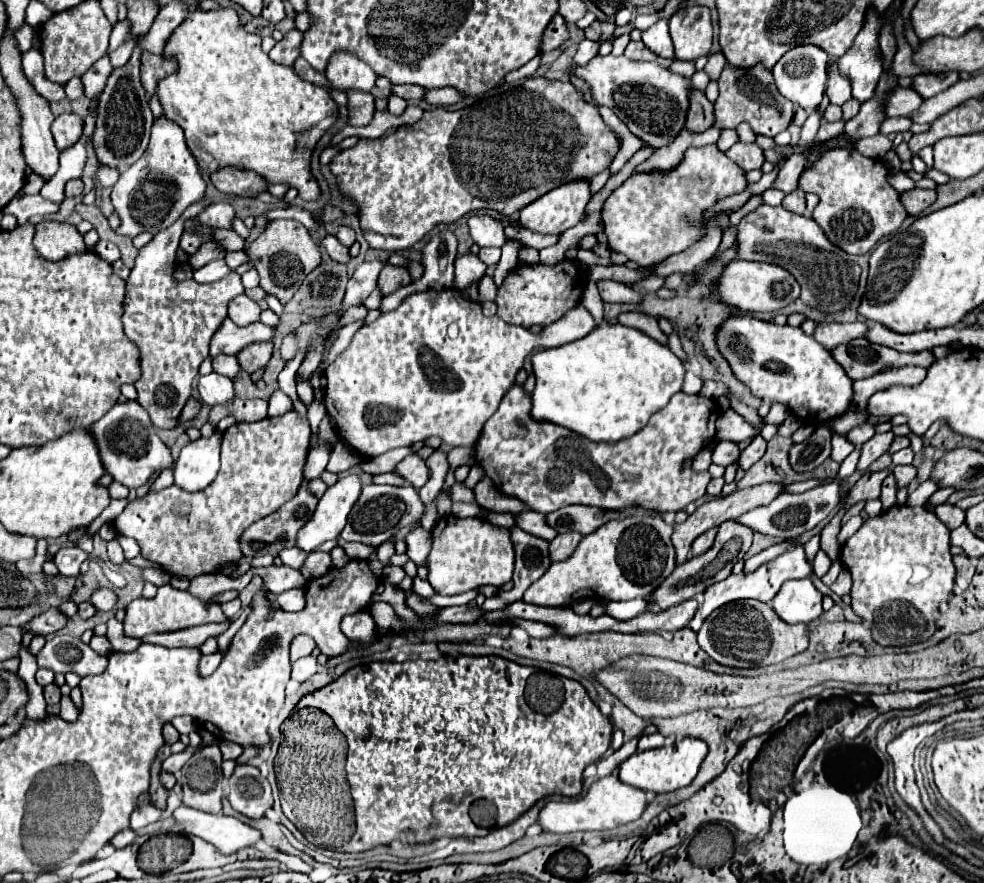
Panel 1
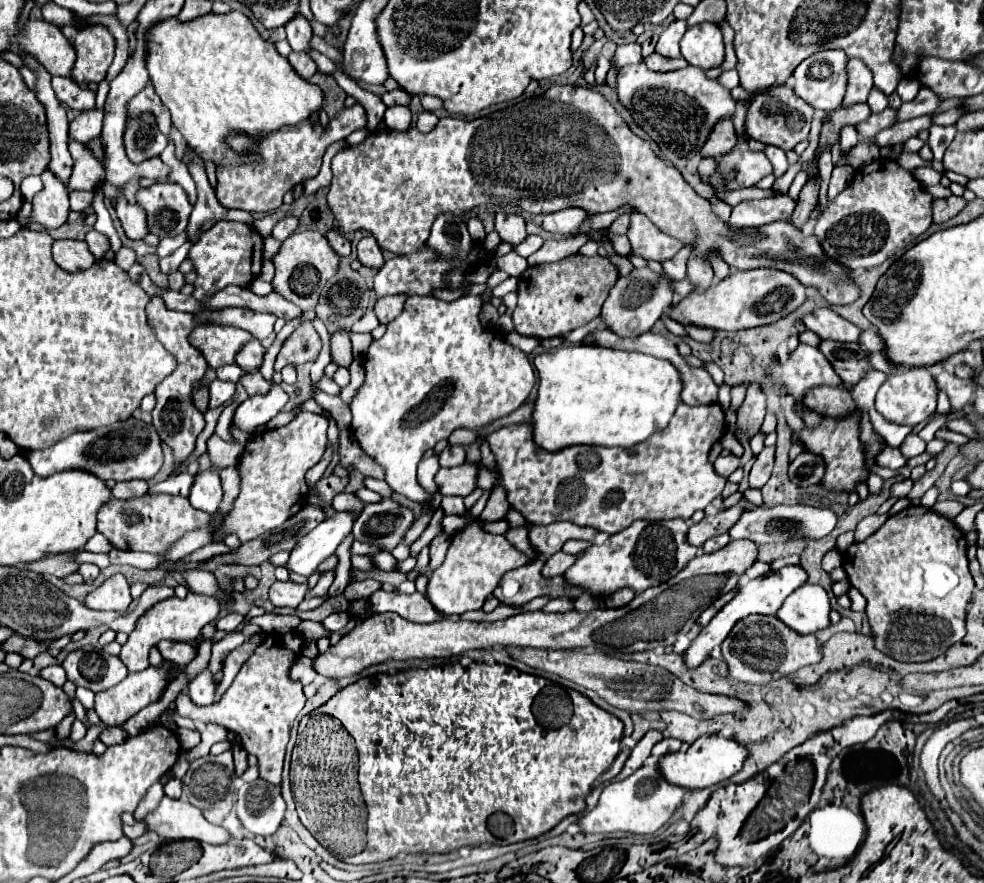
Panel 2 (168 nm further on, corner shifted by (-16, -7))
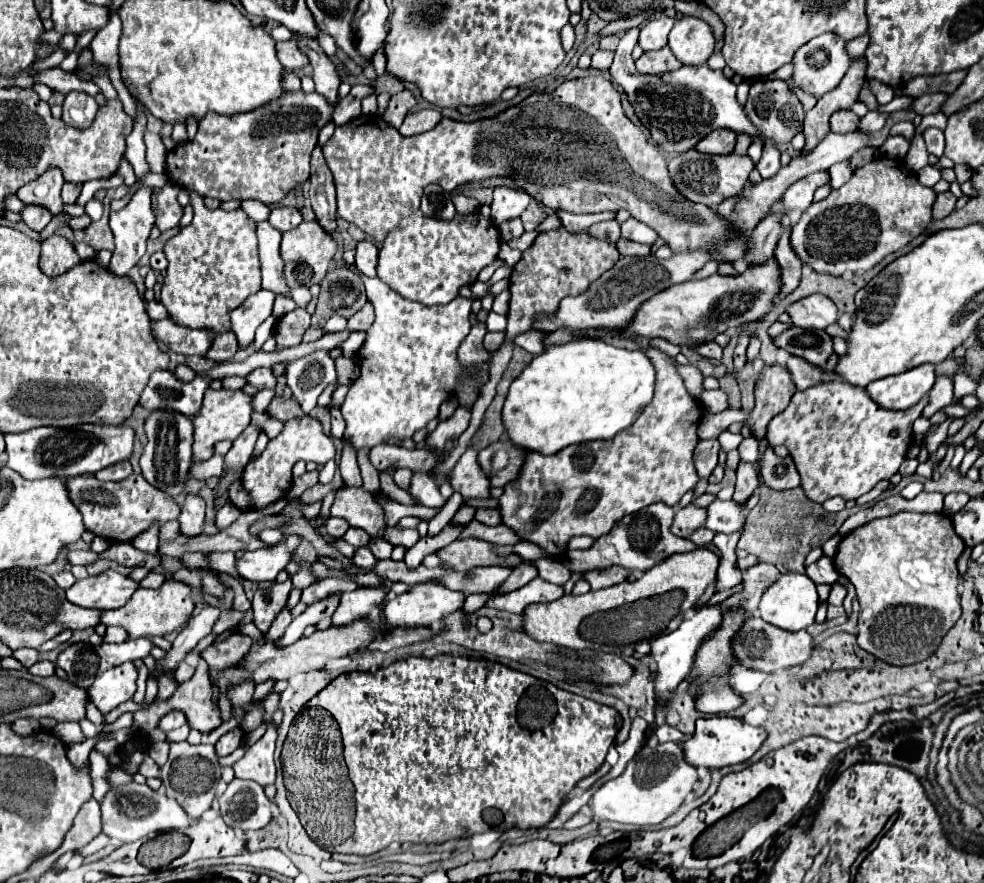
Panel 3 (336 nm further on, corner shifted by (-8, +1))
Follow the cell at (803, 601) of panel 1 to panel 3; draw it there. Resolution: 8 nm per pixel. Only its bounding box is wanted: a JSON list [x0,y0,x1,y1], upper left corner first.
[758,573,818,631]

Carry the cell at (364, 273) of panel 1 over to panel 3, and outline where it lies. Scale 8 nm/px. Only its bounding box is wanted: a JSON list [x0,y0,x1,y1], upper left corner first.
[378,209,502,305]

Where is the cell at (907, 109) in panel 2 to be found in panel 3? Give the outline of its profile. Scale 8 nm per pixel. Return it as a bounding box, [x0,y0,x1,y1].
[856,111,888,133]

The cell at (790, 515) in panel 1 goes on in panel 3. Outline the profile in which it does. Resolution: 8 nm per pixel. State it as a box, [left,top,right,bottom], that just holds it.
[704,499,746,533]

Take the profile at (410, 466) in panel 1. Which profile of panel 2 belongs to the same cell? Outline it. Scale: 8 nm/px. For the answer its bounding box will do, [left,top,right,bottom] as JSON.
[436,463,478,497]

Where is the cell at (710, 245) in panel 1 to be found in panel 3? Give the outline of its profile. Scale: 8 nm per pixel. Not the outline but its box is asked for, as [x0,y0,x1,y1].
[780,171,830,211]

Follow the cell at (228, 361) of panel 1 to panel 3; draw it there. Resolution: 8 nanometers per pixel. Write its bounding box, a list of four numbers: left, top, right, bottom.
[246,367,278,389]

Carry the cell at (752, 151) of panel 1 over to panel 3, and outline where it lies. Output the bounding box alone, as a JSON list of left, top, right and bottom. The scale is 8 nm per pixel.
[668,149,754,207]

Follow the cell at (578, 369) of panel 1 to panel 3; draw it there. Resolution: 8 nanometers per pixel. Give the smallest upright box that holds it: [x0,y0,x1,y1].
[502,339,656,455]

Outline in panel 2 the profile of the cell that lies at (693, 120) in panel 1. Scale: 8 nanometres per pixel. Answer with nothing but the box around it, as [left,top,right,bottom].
[700,119,736,157]

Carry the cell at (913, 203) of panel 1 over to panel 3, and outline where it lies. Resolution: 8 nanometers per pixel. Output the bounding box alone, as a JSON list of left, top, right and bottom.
[932,191,956,219]

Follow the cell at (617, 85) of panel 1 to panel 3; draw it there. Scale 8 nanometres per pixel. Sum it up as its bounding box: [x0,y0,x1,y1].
[610,29,758,153]

